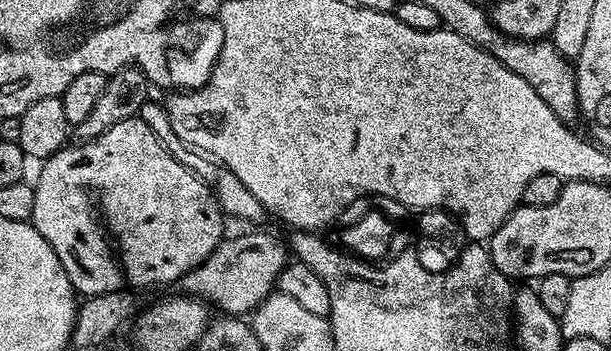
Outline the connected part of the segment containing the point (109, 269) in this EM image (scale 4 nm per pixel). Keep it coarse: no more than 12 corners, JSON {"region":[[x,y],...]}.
{"region":[[150,125],[65,145],[30,222],[72,290],[175,284],[225,238]]}

